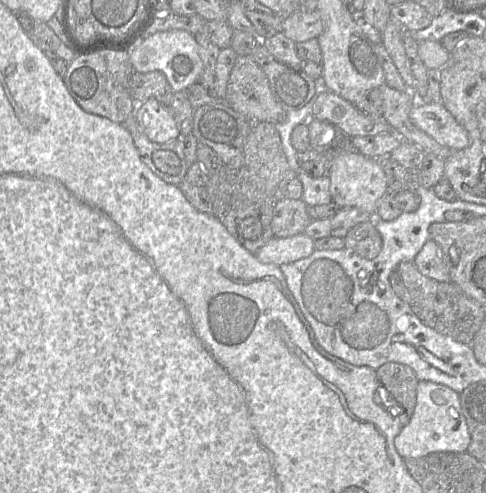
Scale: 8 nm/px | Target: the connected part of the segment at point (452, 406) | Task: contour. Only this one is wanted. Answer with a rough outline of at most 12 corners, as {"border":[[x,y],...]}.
{"border":[[419,381],[410,422],[394,439],[403,459],[466,452],[459,393]]}

